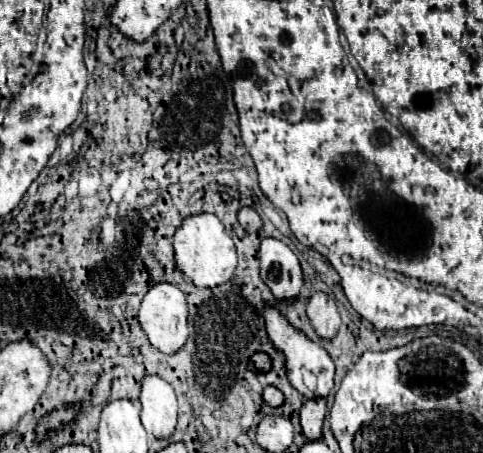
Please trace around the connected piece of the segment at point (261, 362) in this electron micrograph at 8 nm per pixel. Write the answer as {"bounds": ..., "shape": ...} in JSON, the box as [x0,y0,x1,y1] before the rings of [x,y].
{"bounds":[251,353,271,373],"shape":[[[255,353],[251,357],[251,371],[267,373],[271,369],[271,357],[267,353]]]}

